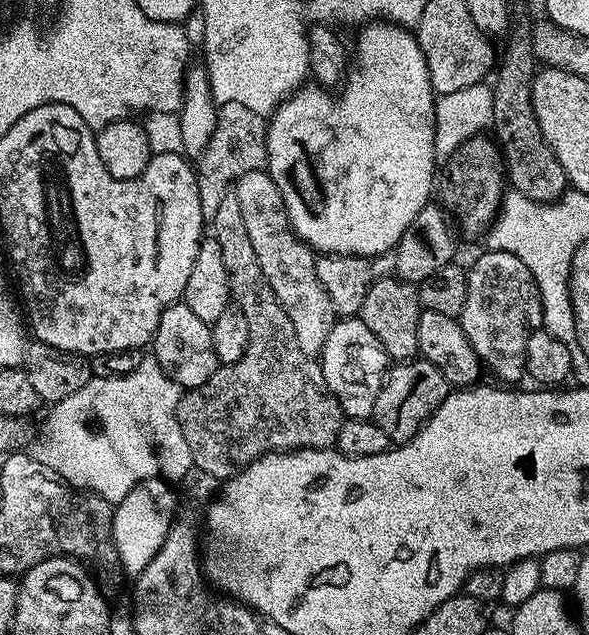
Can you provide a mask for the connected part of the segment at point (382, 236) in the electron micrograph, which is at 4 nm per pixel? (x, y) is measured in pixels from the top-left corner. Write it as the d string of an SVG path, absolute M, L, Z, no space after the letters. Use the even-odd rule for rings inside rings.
M372 21L362 28L359 40L353 47L353 66L348 70L339 96L335 96L328 88L318 85L304 85L294 91L289 98L275 110L267 124L267 166L265 168L271 180L281 193L281 201L285 201L287 216L291 228L295 230L302 243L308 243L316 253L332 255L361 255L372 257L387 252L394 252L395 246L401 241L405 229L409 229L413 217L421 213L432 202L431 190L435 187L435 164L437 158L434 149L434 125L436 93L429 81L429 65L425 65L425 53L421 53L418 38L408 28L398 23Z

